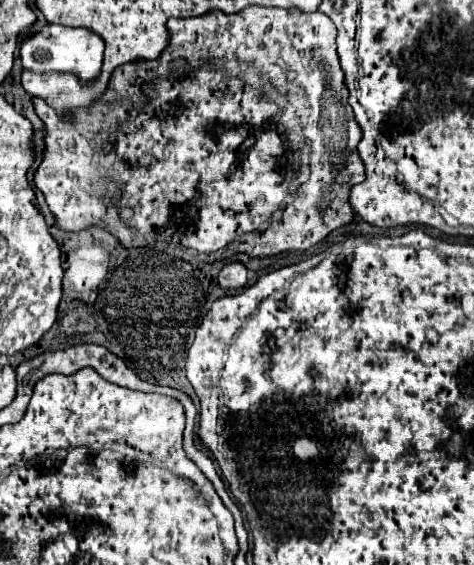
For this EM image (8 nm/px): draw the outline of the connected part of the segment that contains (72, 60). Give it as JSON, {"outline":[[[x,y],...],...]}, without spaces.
{"outline":[[[48,25],[40,33],[28,37],[20,45],[20,61],[24,69],[34,73],[72,73],[82,85],[94,83],[100,77],[104,61],[104,39],[84,27]]]}

